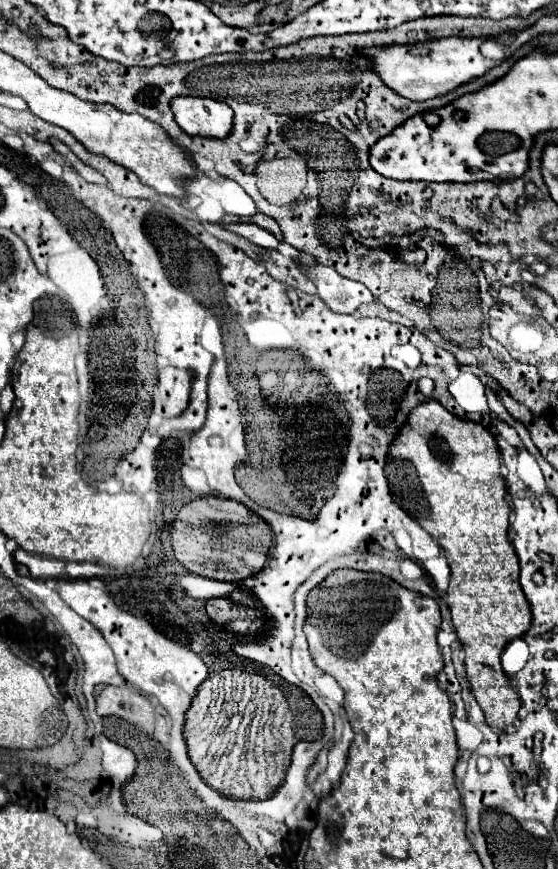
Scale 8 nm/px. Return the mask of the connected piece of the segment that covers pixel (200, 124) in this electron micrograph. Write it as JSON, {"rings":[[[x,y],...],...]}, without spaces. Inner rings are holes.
{"rings":[[[179,96],[171,102],[175,122],[189,136],[227,138],[233,130],[233,110],[211,98]]]}

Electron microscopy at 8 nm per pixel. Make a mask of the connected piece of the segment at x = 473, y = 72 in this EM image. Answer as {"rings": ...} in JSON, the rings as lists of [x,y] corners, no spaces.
{"rings":[[[439,38],[417,42],[411,46],[387,46],[375,50],[363,50],[373,62],[375,72],[381,74],[383,82],[413,102],[425,102],[437,96],[445,96],[463,84],[469,84],[485,76],[491,68],[489,58],[479,52],[479,40],[475,38]]]}

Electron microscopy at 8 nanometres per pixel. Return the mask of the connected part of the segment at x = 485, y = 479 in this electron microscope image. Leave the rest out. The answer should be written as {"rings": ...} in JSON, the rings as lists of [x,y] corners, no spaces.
{"rings":[[[427,400],[409,412],[405,424],[399,426],[395,438],[391,440],[385,476],[389,480],[395,502],[445,550],[445,558],[451,568],[451,580],[443,600],[451,608],[453,626],[465,650],[465,670],[471,692],[481,706],[487,724],[505,728],[517,720],[521,702],[519,694],[501,668],[499,656],[509,640],[525,634],[527,626],[531,624],[531,610],[519,586],[519,560],[513,544],[507,538],[511,508],[505,502],[505,480],[501,476],[495,438],[483,424],[463,420],[445,410],[437,400]]]}

